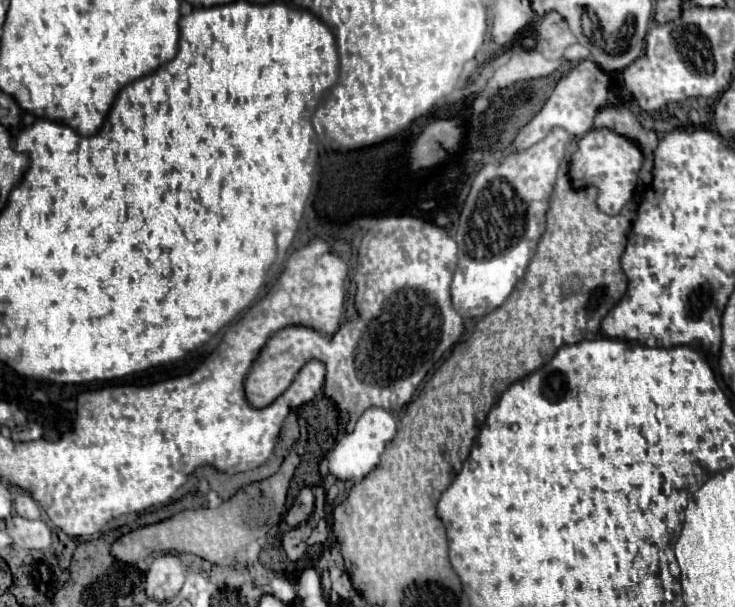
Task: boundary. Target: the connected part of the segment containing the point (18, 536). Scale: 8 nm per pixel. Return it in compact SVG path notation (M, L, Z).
M12 516L6 522L6 532L14 540L14 544L22 548L48 548L50 546L50 528L44 520L26 520L20 516Z

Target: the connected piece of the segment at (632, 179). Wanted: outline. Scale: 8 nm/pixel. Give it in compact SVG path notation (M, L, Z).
M596 128L578 140L578 150L570 158L568 176L574 188L596 186L600 190L598 208L604 214L618 214L634 194L642 162L642 148L634 140L628 140L626 136L620 136L610 128Z

